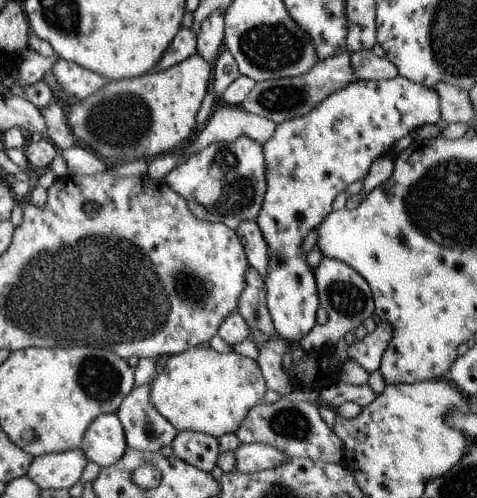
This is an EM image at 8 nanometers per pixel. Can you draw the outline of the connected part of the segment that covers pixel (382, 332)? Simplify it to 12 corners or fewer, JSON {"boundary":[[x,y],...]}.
{"boundary":[[376,320],[373,332],[345,348],[347,360],[377,370],[391,335]]}

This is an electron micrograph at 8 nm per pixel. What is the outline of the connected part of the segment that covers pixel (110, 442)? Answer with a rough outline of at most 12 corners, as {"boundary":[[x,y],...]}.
{"boundary":[[116,413],[90,422],[79,449],[100,467],[115,464],[126,438]]}

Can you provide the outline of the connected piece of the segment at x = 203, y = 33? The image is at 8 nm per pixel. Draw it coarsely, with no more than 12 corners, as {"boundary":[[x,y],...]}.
{"boundary":[[223,17],[200,22],[196,53],[209,64],[223,50]]}

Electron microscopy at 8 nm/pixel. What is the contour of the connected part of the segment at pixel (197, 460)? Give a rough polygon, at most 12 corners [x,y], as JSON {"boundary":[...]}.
{"boundary":[[179,431],[172,455],[211,472],[218,440],[197,431]]}

